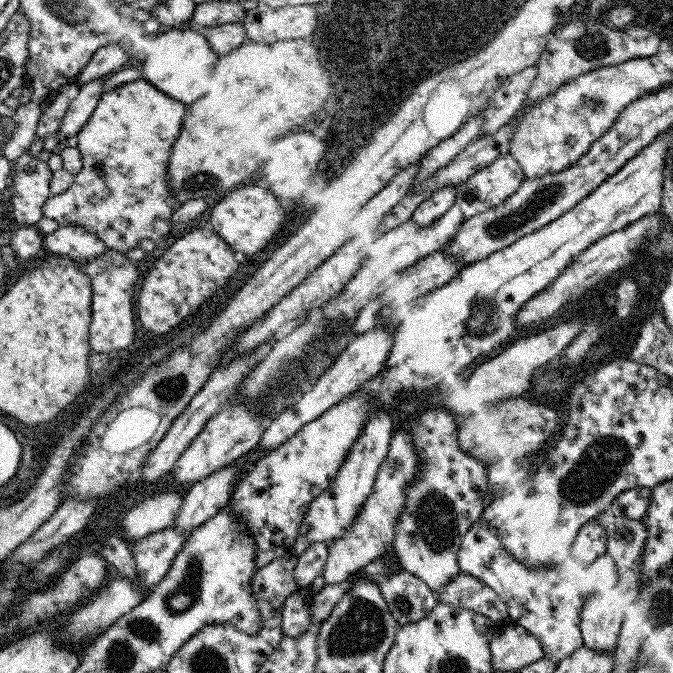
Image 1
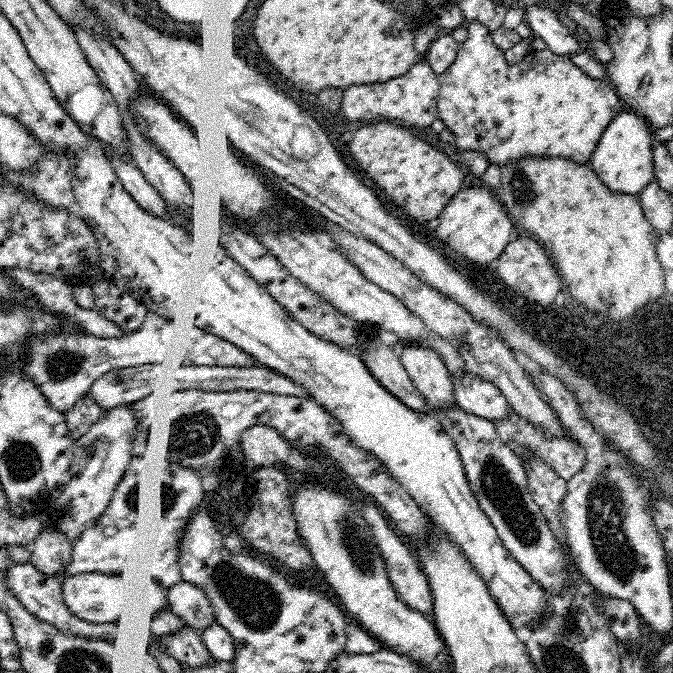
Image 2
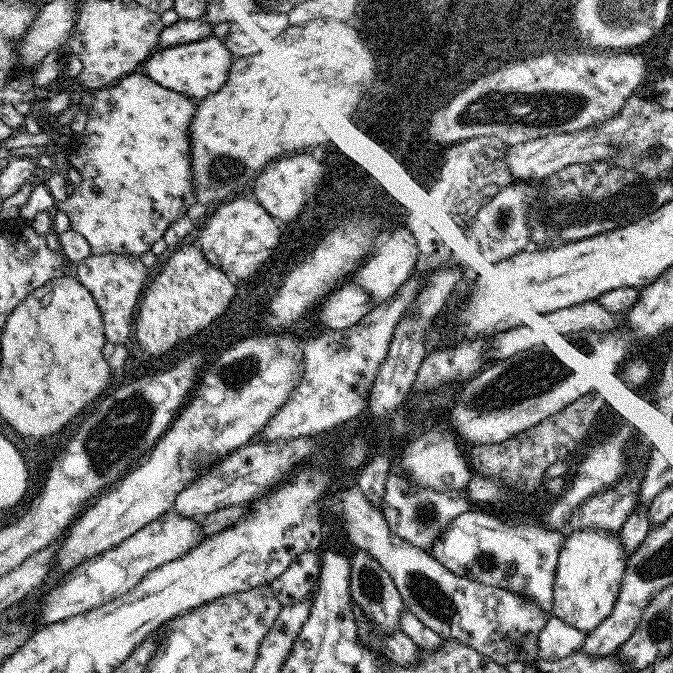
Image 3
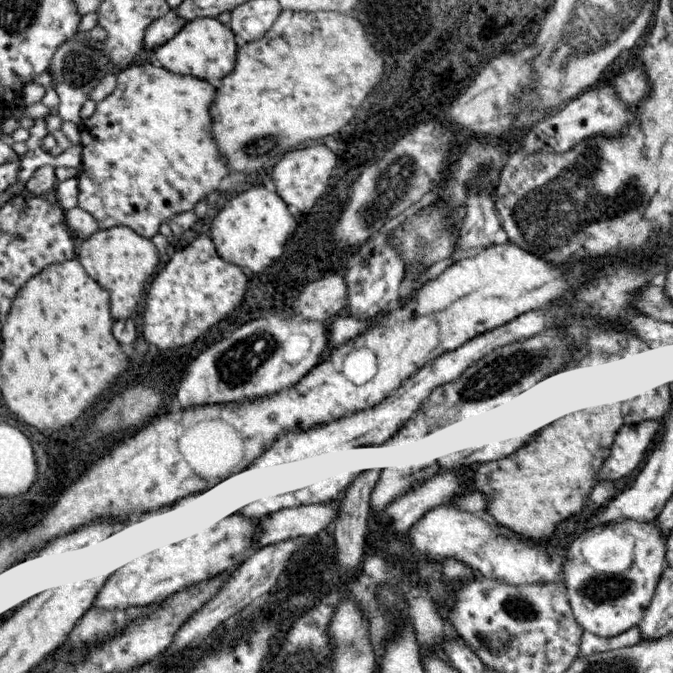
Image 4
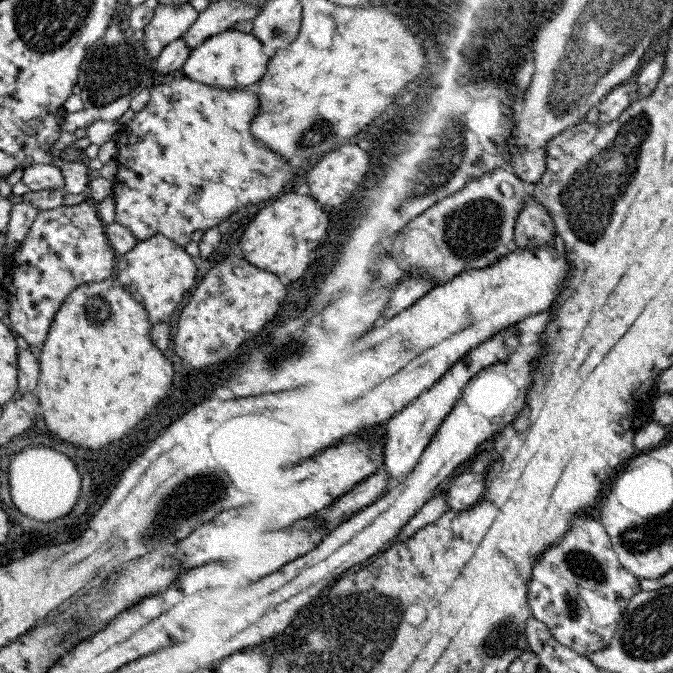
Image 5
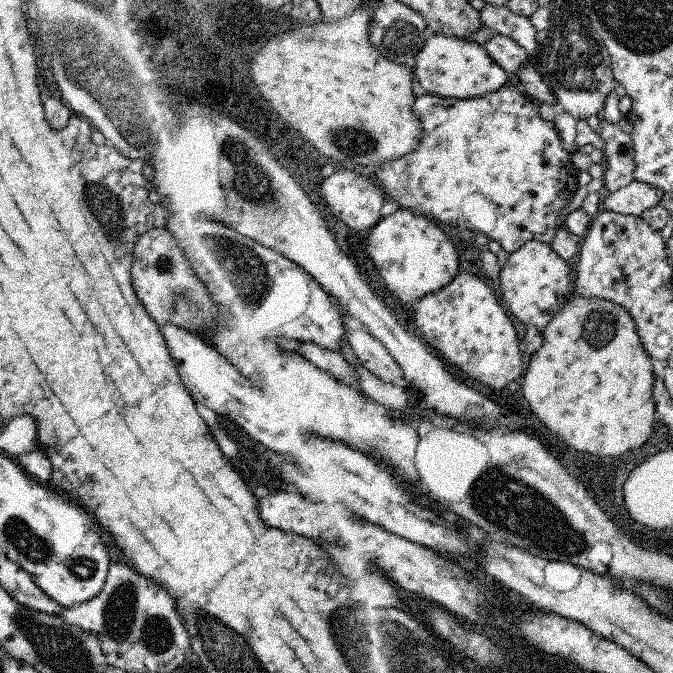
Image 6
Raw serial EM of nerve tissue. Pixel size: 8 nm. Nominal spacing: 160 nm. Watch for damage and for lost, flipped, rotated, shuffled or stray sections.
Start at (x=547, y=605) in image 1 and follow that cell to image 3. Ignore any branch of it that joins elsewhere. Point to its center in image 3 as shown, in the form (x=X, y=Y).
(x=519, y=557)

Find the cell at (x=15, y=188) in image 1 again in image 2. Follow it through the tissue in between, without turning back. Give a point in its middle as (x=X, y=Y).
(x=478, y=8)

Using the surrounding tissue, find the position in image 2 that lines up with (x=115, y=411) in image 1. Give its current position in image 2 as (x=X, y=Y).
(x=278, y=106)

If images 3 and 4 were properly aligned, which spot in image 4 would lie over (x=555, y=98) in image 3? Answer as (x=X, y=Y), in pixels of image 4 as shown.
(x=544, y=94)

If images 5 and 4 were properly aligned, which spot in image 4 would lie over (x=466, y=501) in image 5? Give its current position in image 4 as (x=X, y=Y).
(x=420, y=537)

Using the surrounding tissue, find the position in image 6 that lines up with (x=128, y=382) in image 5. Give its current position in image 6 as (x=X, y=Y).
(x=573, y=388)

